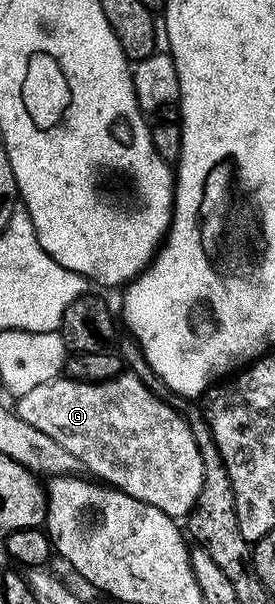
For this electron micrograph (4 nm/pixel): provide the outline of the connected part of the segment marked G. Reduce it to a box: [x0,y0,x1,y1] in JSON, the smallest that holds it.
[16,372,205,520]

